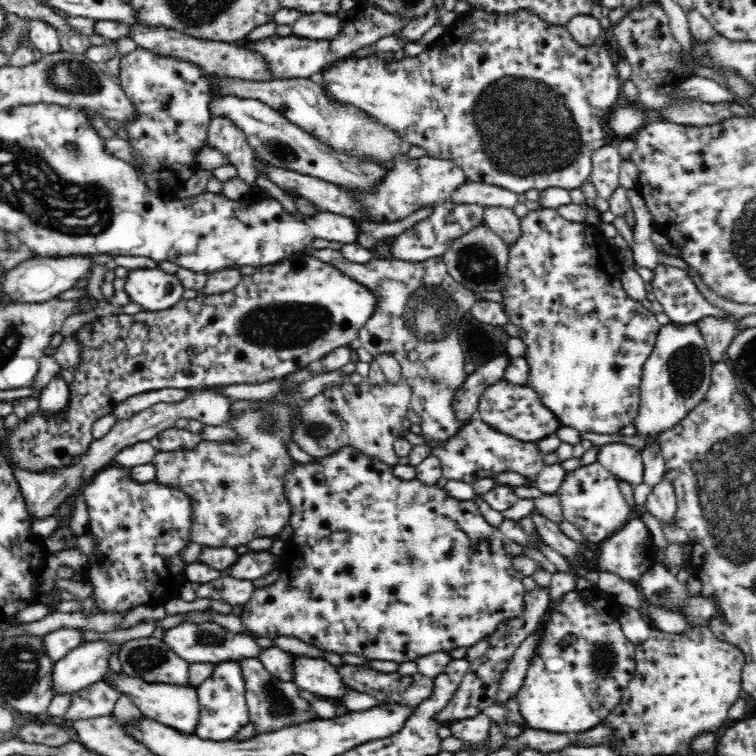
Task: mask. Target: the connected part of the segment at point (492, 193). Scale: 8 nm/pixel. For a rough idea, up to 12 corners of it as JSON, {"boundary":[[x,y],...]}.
{"boundary":[[471,181],[451,201],[514,210],[514,192]]}

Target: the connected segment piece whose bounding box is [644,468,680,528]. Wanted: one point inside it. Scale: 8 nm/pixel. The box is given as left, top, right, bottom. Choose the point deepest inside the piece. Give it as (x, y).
(661, 503)

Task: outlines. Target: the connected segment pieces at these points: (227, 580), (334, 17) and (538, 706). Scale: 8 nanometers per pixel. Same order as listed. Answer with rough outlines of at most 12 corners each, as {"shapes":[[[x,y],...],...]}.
{"shapes":[[[221,576],[196,585],[197,598],[246,604],[252,581]],[[303,14],[293,34],[332,40],[343,31],[341,14]],[[555,604],[517,695],[527,728],[603,724],[635,674],[622,605]]]}

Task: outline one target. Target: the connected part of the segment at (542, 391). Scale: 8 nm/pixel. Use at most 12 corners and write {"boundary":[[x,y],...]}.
{"boundary":[[520,219],[502,311],[561,426],[638,416],[661,325],[617,248]]}

